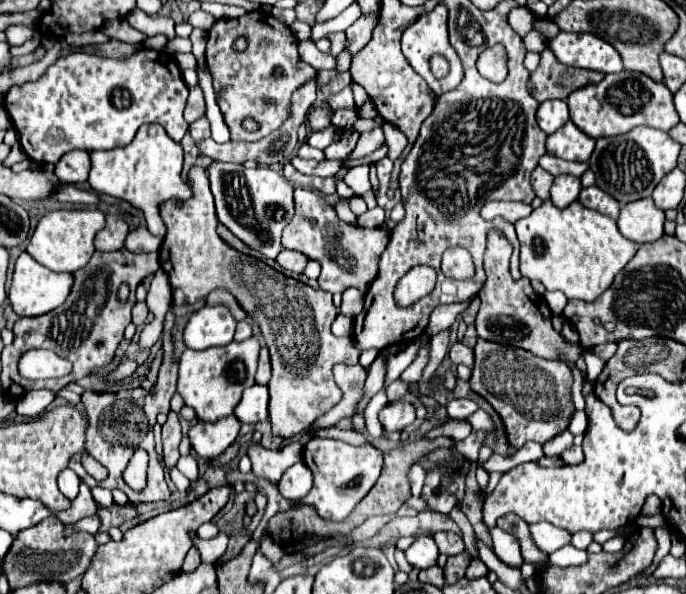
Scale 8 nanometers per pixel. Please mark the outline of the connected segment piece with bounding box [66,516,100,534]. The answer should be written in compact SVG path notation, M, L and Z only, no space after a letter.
M92 516L90 520L80 520L80 522L78 522L78 524L74 524L74 526L66 526L66 532L72 532L72 530L84 530L84 532L96 534L96 532L98 532L98 526L100 526L98 518L96 518L96 516Z

